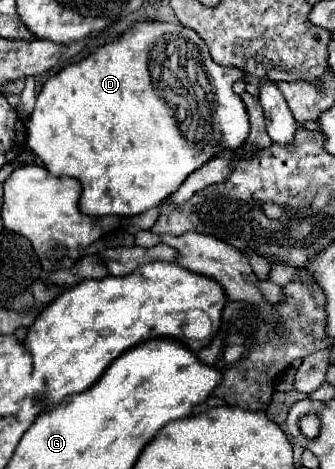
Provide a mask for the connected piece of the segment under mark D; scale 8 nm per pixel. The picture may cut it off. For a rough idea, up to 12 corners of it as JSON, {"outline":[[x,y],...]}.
{"outline":[[179,23],[43,85],[27,147],[81,213],[138,215],[249,135]]}

